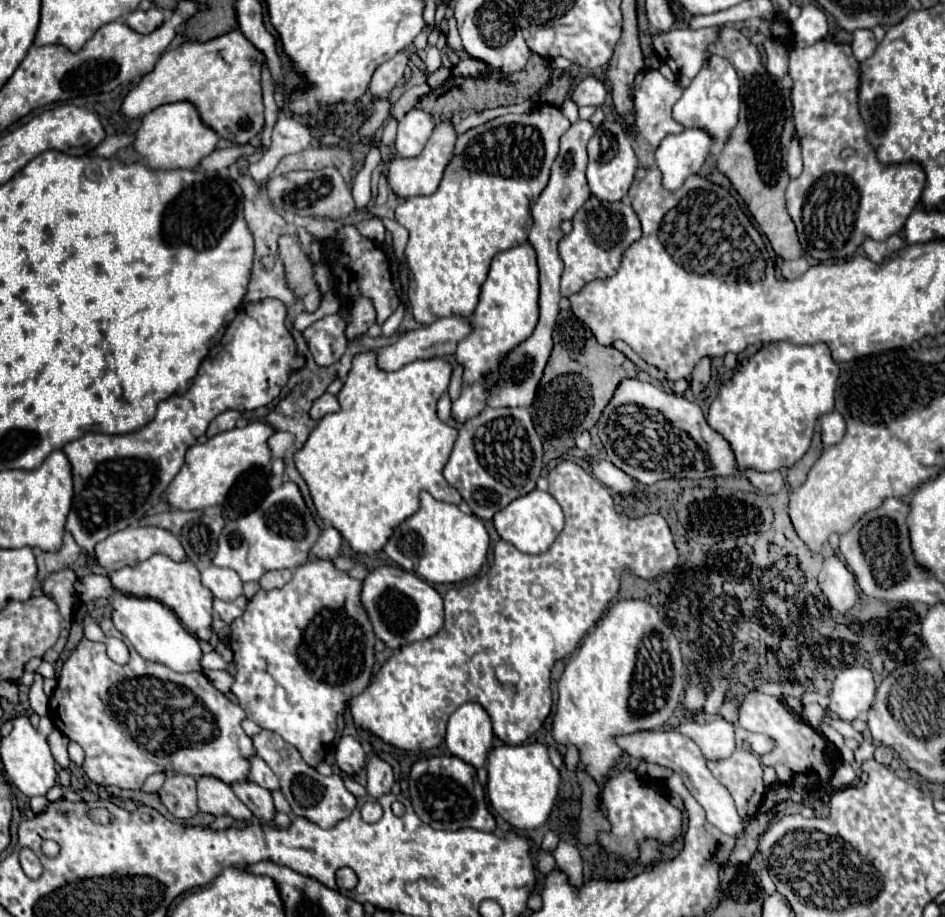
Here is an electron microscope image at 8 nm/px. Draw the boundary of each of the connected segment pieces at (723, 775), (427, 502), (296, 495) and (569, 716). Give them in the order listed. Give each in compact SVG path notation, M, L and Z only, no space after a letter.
M736 749L732 757L724 761L708 761L708 767L712 775L732 793L740 817L750 821L766 793L760 759L750 751Z
M420 493L420 509L408 517L390 537L384 553L406 571L414 571L428 583L460 583L474 577L488 555L488 533L482 519L462 513L456 505L436 501L430 493Z
M288 481L272 489L256 511L224 525L212 563L218 567L234 569L242 581L258 581L266 571L294 569L304 565L318 535L320 529L314 523L296 483Z
M640 599L618 601L590 631L576 655L568 661L558 681L558 705L552 719L552 737L560 745L574 745L580 753L584 771L602 783L610 771L622 761L624 751L614 743L618 735L662 727L680 703L684 691L684 663L678 639L666 631L660 615L652 605Z

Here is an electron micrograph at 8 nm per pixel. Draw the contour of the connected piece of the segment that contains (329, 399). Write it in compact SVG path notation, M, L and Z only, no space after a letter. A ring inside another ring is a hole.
M324 393L320 399L314 401L314 405L312 405L312 409L310 409L310 417L312 417L314 421L320 421L324 415L336 413L338 409L340 409L338 399L336 399L334 395L330 395L330 393Z

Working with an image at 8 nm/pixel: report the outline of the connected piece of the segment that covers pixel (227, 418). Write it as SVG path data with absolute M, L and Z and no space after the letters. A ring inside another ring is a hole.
M226 411L226 413L220 413L216 419L212 419L212 423L210 423L208 431L206 431L206 437L214 437L216 433L234 429L234 425L236 425L238 419L240 419L240 413L238 413L238 411Z

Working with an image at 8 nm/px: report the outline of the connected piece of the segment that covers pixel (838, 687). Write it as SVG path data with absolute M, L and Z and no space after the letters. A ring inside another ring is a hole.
M848 667L834 679L830 709L844 721L854 721L866 713L874 701L876 685L870 669Z

